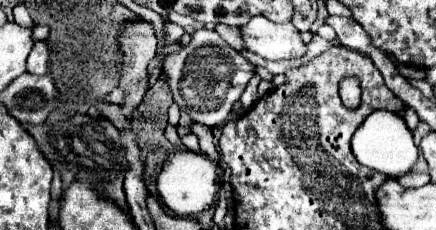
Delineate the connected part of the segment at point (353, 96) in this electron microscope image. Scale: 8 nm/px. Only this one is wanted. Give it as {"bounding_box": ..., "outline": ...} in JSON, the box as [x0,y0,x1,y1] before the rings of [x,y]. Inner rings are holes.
{"bounding_box":[338,76,360,110],"outline":[[[354,76],[344,78],[338,84],[338,90],[340,90],[340,98],[342,98],[346,108],[350,108],[350,110],[358,108],[358,104],[360,104],[360,82]]]}

